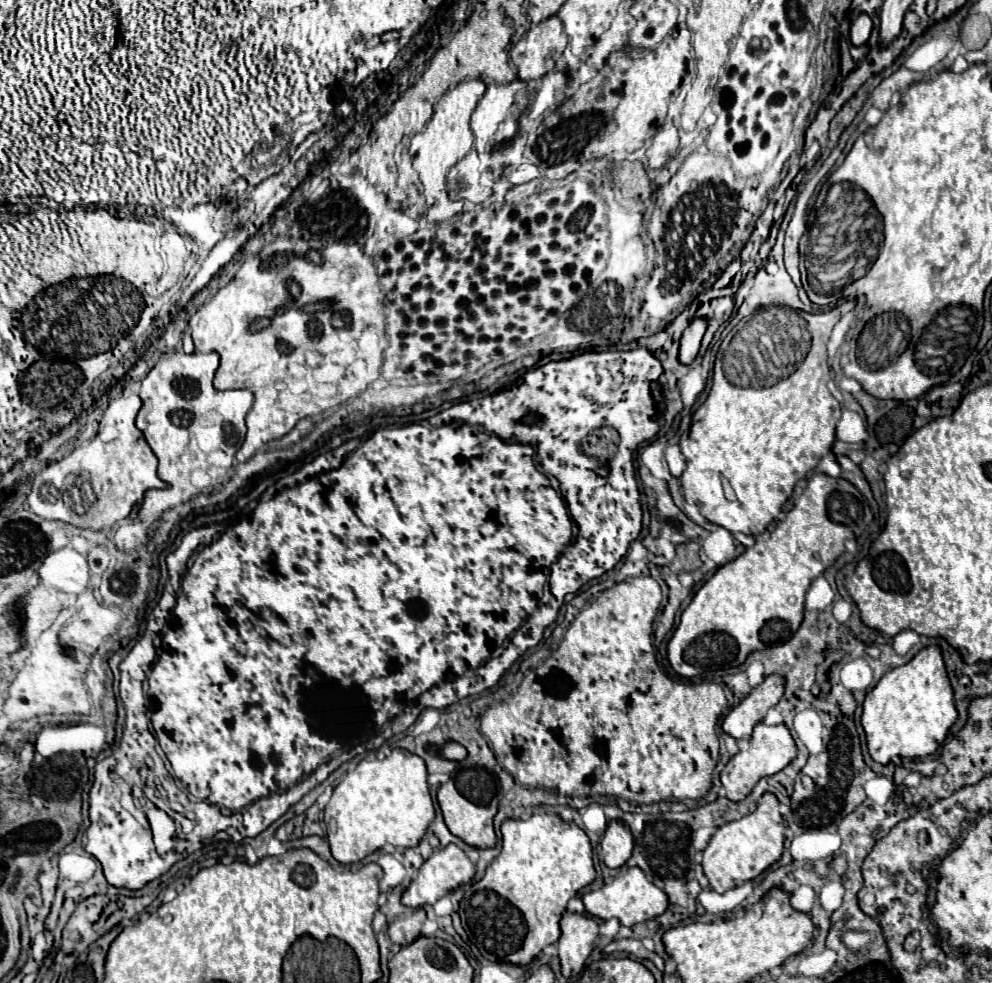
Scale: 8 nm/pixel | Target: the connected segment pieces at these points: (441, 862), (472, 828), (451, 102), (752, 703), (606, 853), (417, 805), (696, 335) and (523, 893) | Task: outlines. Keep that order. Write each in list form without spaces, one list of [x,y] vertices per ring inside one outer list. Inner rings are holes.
[[[449,844],[441,850],[435,850],[433,856],[423,862],[417,878],[411,880],[409,888],[403,892],[401,904],[409,906],[409,908],[421,908],[425,904],[433,904],[441,896],[449,896],[451,900],[451,893],[455,888],[461,884],[467,884],[473,876],[475,876],[475,864],[465,856],[465,852],[461,848],[457,848],[455,844]]]
[[[453,780],[441,784],[437,792],[437,802],[449,832],[475,848],[493,848],[497,842],[493,816],[497,814],[499,798],[501,794],[493,792],[487,804],[475,804],[455,788]]]
[[[469,80],[469,82],[457,84],[451,92],[447,92],[437,102],[433,118],[411,140],[409,154],[411,154],[413,168],[419,172],[423,194],[427,196],[427,204],[435,204],[435,208],[443,208],[443,204],[451,208],[451,198],[447,194],[447,172],[471,150],[475,142],[475,136],[469,126],[469,118],[479,98],[483,96],[483,92],[485,92],[485,84],[481,80]]]
[[[779,674],[767,676],[757,688],[751,690],[747,698],[743,698],[723,720],[721,728],[725,734],[733,736],[735,740],[749,738],[753,732],[753,726],[759,724],[767,710],[773,708],[785,690],[785,678]]]
[[[611,820],[601,840],[601,858],[609,868],[623,866],[633,852],[633,836],[625,822]]]
[[[395,748],[383,760],[361,760],[355,770],[347,772],[335,786],[333,796],[325,806],[327,840],[333,858],[341,864],[363,860],[385,844],[413,848],[421,842],[433,818],[435,808],[427,786],[425,762],[401,748]]]
[[[695,318],[681,337],[681,348],[679,348],[679,362],[681,364],[691,364],[698,355],[701,338],[707,330],[707,318]]]
[[[533,814],[529,820],[505,820],[501,834],[501,854],[487,866],[485,876],[465,890],[459,916],[469,940],[489,962],[529,964],[545,946],[559,940],[559,920],[569,898],[595,880],[591,842],[577,824],[563,822],[555,814]]]

